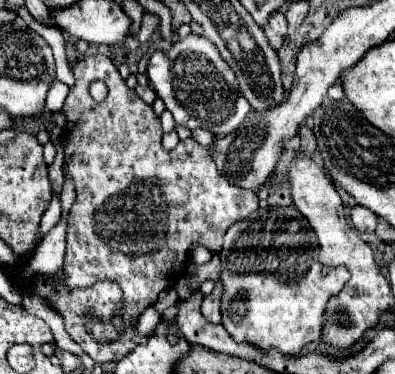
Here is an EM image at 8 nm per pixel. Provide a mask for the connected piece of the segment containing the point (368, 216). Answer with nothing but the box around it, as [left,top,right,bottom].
[351,205,379,233]

